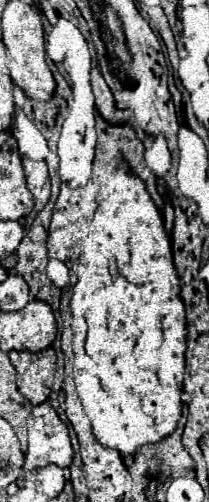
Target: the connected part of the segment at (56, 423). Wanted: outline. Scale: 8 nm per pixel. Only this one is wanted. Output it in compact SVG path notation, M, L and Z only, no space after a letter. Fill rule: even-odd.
M37 404L33 408L33 414L27 420L27 436L29 450L25 454L25 472L47 464L57 464L59 468L71 466L74 450L67 426L49 404Z

